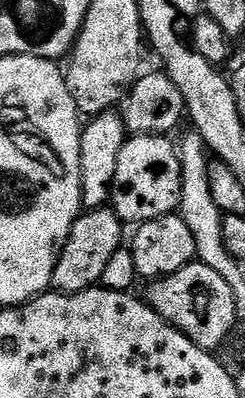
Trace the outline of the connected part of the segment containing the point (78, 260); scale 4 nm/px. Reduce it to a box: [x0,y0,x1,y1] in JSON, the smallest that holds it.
[52,206,125,293]

